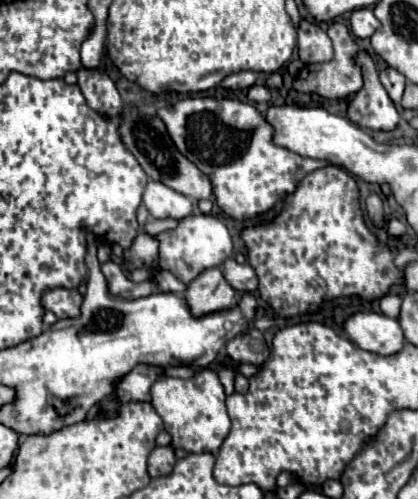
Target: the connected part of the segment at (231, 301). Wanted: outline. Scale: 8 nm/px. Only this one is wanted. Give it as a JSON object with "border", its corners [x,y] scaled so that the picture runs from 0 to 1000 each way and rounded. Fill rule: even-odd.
{"border":[[[526,535],[493,539],[469,563],[459,563],[445,595],[469,635],[478,635],[478,627],[507,627],[507,619],[545,619],[565,611],[565,583],[536,559]]]}

